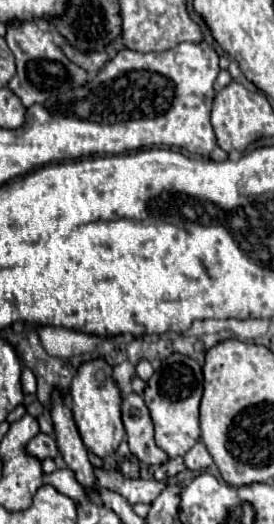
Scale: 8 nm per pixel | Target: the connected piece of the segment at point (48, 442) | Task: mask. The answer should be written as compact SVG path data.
M37 433L29 445L27 445L27 451L31 455L35 455L39 461L51 457L51 459L57 459L59 457L59 449L55 445L55 437L53 435L45 435L45 433Z

